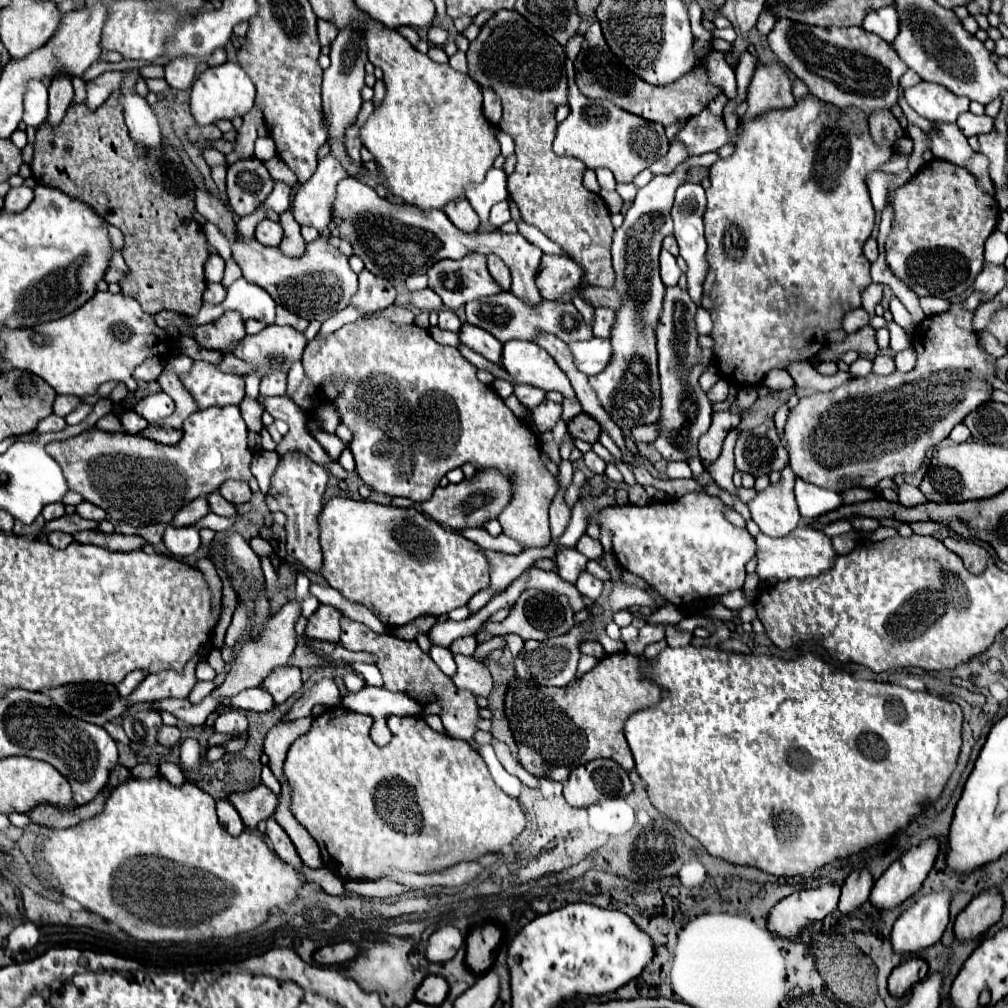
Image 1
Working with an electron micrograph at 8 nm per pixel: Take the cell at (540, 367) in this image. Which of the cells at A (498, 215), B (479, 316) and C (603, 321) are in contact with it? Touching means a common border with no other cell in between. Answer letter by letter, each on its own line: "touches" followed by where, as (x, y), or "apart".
A: apart
B: touches (519, 339)
C: apart

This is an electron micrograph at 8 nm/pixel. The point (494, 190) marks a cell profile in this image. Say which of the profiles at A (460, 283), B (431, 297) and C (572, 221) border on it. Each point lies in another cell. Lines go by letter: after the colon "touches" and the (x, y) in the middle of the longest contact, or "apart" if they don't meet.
A: apart
B: apart
C: touches (506, 186)

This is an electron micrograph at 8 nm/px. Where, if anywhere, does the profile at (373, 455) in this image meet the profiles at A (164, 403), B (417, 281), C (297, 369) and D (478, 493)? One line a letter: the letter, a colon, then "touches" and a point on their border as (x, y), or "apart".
A: apart
B: apart
C: touches (303, 368)
D: touches (510, 484)

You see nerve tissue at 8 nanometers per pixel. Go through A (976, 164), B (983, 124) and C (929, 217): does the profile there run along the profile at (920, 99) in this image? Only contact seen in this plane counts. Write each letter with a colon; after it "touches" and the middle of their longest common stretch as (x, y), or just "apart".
A: apart
B: touches (959, 114)
C: apart

